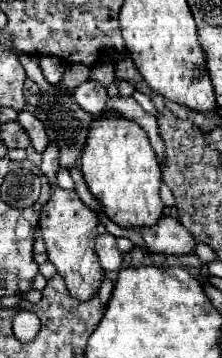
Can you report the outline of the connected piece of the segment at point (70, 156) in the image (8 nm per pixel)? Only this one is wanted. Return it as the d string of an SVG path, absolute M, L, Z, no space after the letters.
M57 88L53 94L39 92L37 104L35 104L35 116L43 122L49 140L59 142L59 146L63 146L63 148L59 148L59 152L61 152L61 154L59 154L59 164L61 164L61 168L65 168L65 170L75 168L77 162L81 160L81 154L83 154L83 148L85 148L85 138L87 138L89 124L91 124L95 118L99 118L99 116L81 110L81 106L77 106L77 102L73 100L71 92L67 92L67 90L63 90L63 88Z

